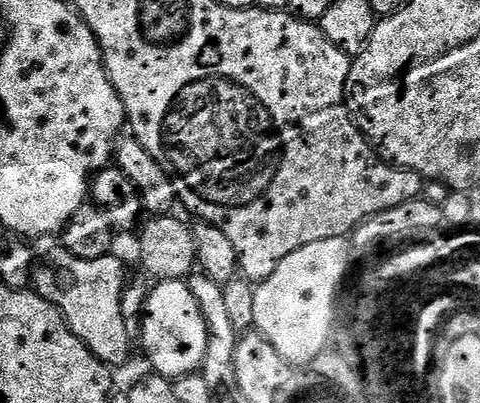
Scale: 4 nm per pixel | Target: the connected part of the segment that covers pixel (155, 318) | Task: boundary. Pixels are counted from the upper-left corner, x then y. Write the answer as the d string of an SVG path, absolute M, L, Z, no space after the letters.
M156 281L150 287L147 305L143 308L141 344L155 369L152 371L168 380L183 378L202 367L207 347L207 325L186 281Z

